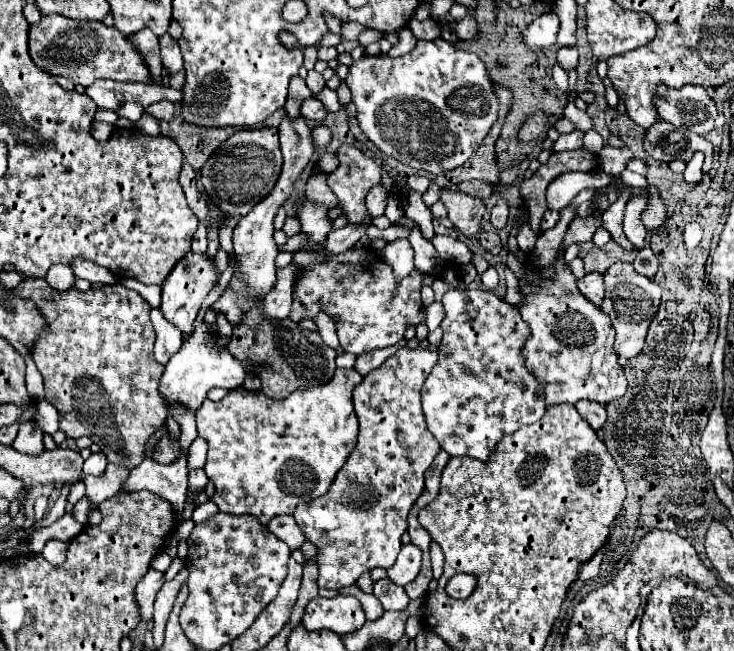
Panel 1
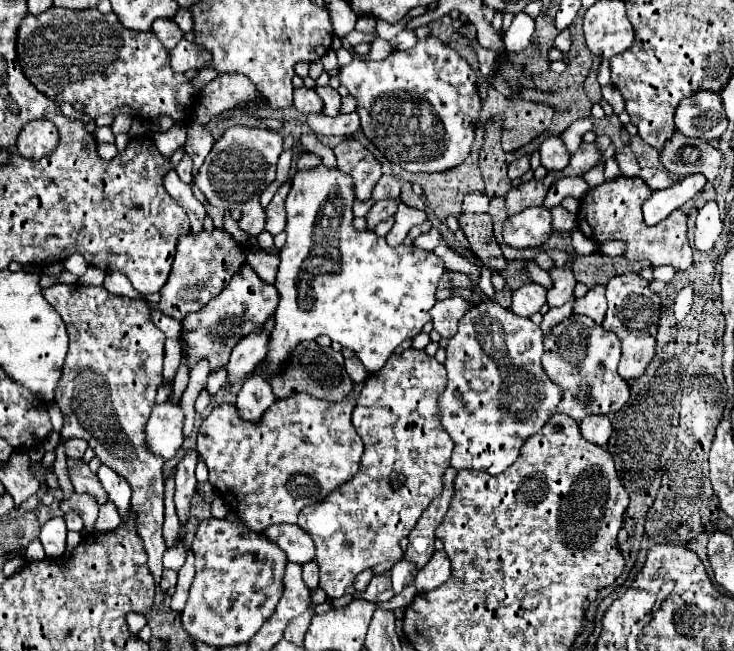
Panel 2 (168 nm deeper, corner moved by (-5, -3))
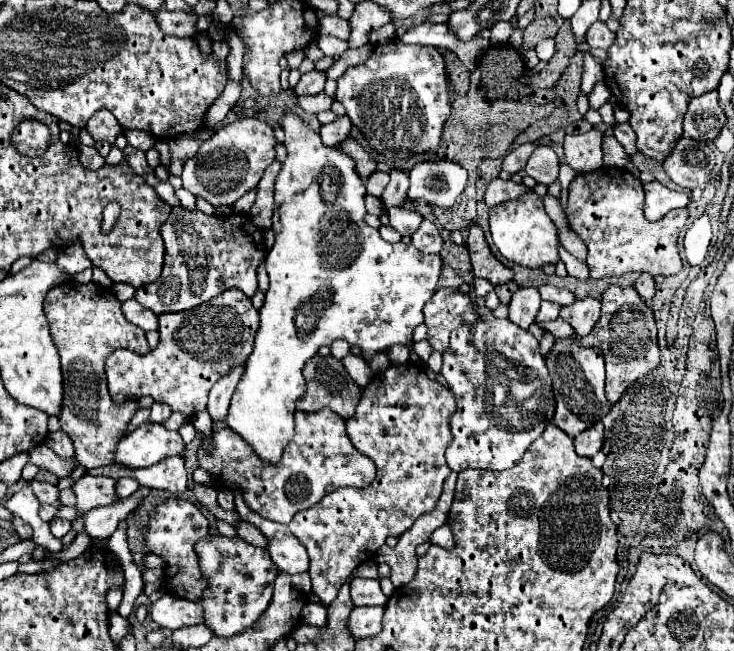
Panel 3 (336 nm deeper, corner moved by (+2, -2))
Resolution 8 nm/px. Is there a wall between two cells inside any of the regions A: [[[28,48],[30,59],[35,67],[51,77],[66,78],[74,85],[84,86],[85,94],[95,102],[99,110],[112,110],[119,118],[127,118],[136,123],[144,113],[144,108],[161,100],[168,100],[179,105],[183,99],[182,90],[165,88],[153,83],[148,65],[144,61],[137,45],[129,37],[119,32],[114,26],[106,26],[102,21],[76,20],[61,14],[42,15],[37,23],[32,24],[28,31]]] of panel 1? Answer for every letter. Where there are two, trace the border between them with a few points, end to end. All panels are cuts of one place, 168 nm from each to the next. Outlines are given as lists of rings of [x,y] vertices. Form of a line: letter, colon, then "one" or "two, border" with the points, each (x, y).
A: two, border (152, 83), (123, 82), (114, 79), (98, 78), (85, 88)

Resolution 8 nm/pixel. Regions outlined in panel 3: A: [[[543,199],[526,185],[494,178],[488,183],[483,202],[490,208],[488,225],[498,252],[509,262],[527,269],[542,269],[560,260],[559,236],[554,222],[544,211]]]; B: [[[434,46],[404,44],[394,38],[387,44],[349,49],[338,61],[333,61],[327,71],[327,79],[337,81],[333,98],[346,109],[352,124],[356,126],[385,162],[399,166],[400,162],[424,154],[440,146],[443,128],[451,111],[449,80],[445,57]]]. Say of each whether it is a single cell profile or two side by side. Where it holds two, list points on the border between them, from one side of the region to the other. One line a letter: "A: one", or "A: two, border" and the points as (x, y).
A: two, border (529, 189), (513, 199), (504, 200), (490, 208)
B: two, border (373, 46), (369, 56), (362, 63), (349, 67), (337, 80)

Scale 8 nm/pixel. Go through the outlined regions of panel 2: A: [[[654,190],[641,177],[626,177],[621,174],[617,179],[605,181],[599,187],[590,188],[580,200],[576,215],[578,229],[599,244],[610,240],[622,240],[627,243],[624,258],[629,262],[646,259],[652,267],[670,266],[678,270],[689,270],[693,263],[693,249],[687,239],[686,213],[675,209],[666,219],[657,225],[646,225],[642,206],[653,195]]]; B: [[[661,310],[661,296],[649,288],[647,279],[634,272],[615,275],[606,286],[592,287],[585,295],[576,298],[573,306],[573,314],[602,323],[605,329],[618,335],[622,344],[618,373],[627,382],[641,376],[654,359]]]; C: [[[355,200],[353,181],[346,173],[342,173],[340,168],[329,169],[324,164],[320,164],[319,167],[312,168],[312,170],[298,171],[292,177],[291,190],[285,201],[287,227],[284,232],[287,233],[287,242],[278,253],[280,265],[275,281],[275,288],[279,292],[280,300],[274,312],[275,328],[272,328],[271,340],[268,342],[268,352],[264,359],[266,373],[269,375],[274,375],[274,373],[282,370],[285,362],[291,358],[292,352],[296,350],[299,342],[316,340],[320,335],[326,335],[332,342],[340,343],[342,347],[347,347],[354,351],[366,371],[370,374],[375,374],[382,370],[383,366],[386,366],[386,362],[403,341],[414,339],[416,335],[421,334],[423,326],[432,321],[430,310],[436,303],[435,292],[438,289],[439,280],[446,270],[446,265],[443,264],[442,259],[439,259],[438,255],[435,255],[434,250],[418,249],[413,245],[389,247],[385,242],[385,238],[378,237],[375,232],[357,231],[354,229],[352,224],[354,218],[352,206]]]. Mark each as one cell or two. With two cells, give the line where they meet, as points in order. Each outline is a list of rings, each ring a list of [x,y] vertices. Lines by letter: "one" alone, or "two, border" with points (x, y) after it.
A: one
B: two, border (606, 286), (607, 308), (602, 322)
C: one

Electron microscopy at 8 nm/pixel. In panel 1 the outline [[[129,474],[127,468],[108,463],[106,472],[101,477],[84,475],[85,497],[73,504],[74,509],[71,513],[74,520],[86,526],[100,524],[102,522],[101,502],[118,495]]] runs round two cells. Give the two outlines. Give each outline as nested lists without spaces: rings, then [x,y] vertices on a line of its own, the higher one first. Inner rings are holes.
[[[108,463],[106,472],[102,476],[84,475],[85,499],[91,503],[86,526],[97,525],[102,522],[101,502],[119,494],[127,480],[130,471],[127,468],[118,467],[118,464]]]
[[[83,497],[81,500],[78,500],[74,505],[74,509],[72,510],[72,517],[79,524],[85,525],[87,522],[87,516],[89,515],[89,510],[91,507],[90,501]]]

